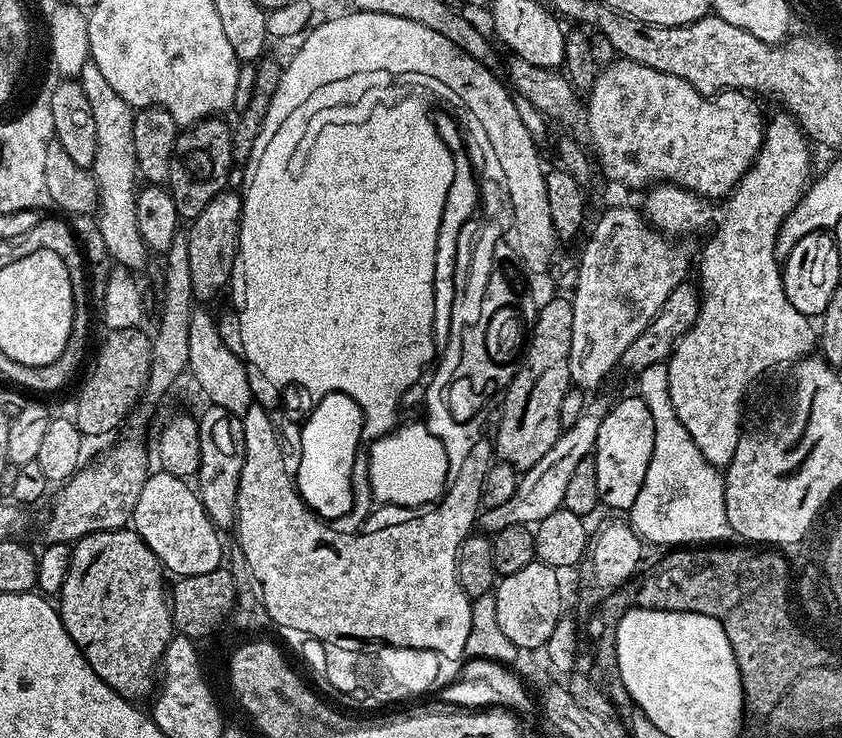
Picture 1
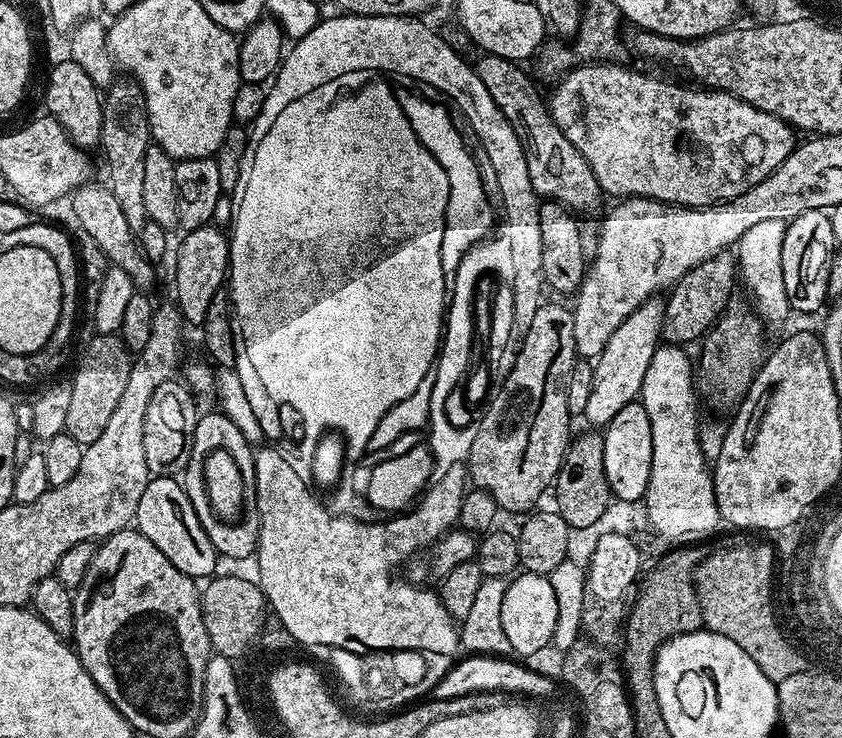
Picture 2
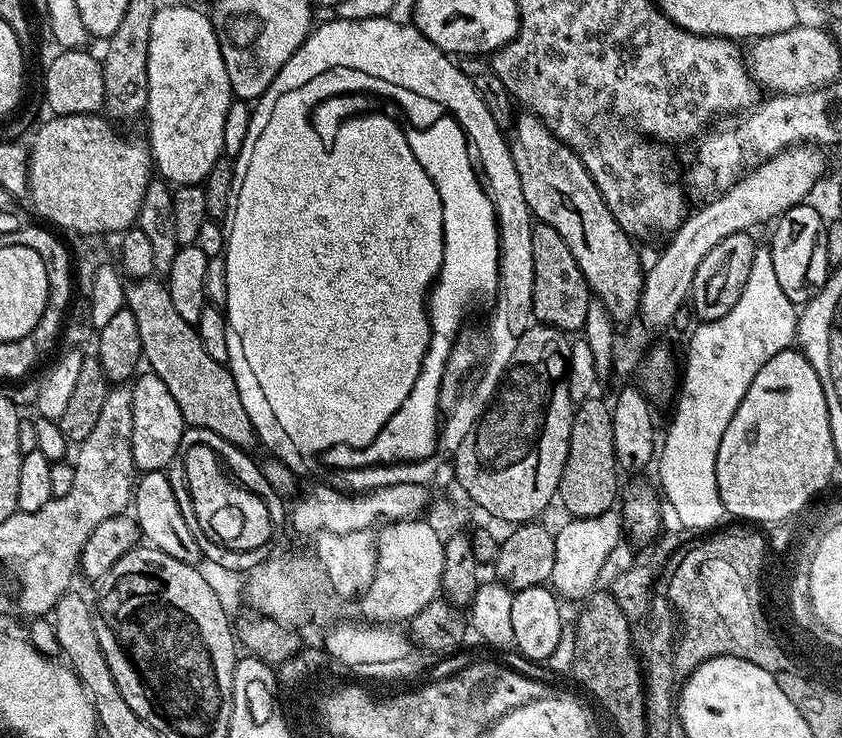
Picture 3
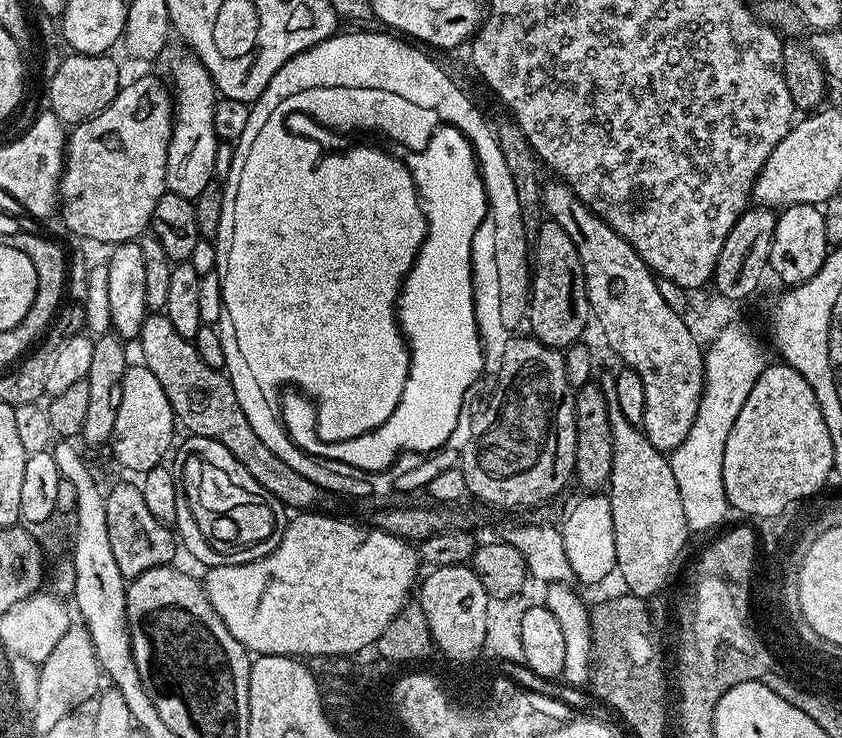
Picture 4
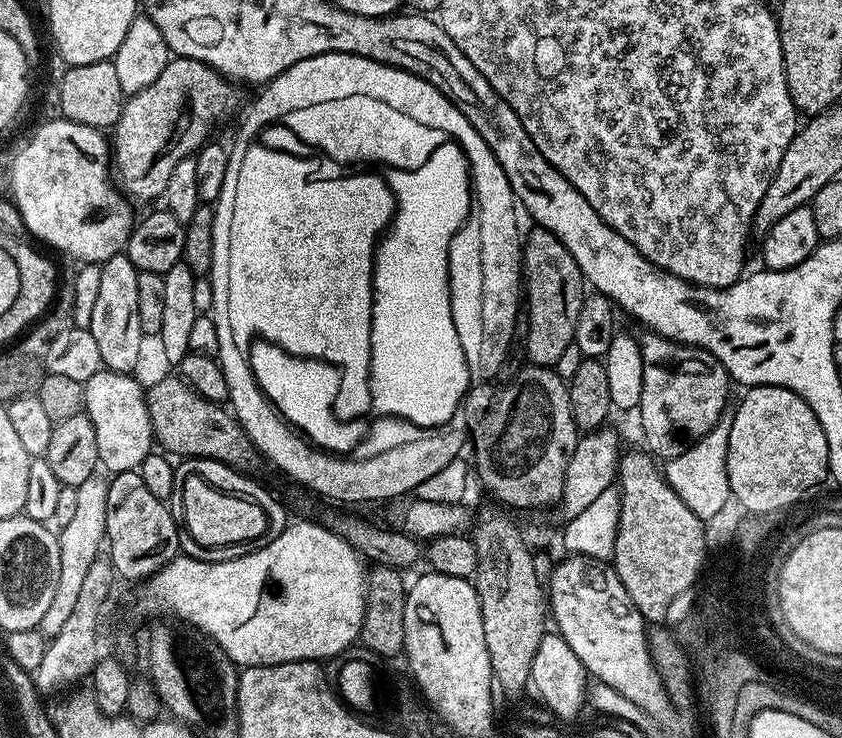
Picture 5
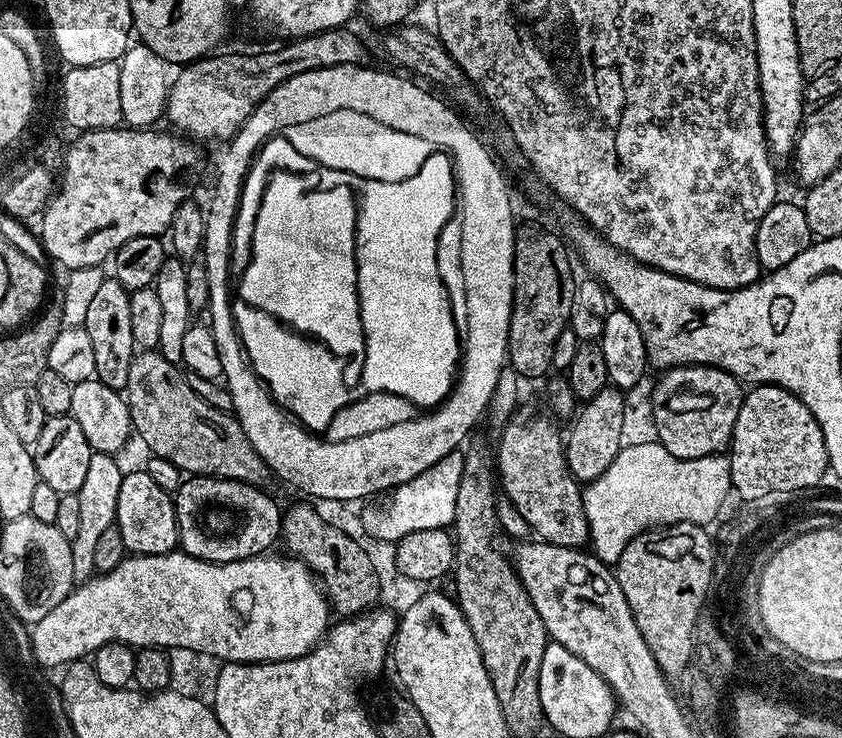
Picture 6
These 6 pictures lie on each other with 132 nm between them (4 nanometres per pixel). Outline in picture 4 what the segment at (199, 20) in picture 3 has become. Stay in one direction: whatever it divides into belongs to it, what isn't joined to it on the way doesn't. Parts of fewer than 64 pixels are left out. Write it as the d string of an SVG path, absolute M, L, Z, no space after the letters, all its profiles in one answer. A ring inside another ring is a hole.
M191 54L180 56L172 64L172 80L170 88L174 93L174 120L170 146L166 154L166 182L168 191L174 194L182 194L182 198L195 200L206 186L213 183L216 172L216 100L218 93L206 66L201 60L197 60Z

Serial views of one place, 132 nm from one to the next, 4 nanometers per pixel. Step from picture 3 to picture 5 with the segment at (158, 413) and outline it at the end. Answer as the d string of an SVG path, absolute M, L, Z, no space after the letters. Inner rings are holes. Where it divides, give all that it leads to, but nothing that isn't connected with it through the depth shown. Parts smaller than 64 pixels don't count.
M105 368L85 380L83 385L83 409L85 415L94 423L99 465L103 469L105 467L111 475L137 471L145 458L154 452L154 437L145 387L132 374Z

